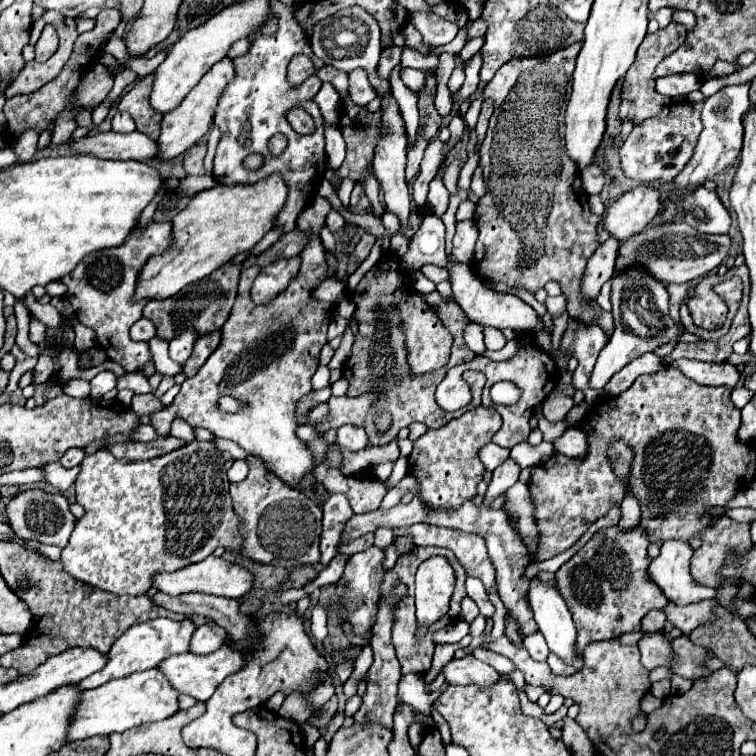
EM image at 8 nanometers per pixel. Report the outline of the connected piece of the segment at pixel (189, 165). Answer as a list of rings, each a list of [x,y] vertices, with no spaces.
[[[196,144],[196,146],[192,146],[192,148],[184,154],[184,170],[186,170],[186,174],[196,174],[196,176],[206,174],[206,172],[204,172],[204,166],[202,166],[204,156],[206,156],[206,144]]]

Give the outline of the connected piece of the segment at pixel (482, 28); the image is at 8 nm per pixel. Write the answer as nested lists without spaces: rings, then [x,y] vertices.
[[[478,18],[478,20],[470,20],[466,26],[468,26],[468,40],[486,34],[486,24],[484,24],[482,18]]]

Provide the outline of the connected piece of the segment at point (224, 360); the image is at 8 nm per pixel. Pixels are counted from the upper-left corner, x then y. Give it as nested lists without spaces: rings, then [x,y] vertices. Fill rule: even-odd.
[[[316,196],[314,202],[298,218],[296,228],[306,230],[312,236],[306,248],[300,252],[302,268],[292,284],[268,306],[254,306],[252,300],[248,300],[250,286],[260,268],[242,270],[236,296],[238,300],[232,308],[230,318],[222,326],[220,346],[204,362],[198,374],[182,384],[182,390],[168,408],[150,414],[150,424],[160,436],[170,434],[174,418],[182,418],[190,426],[208,428],[218,438],[232,440],[246,452],[262,458],[264,466],[288,486],[298,486],[298,482],[314,470],[312,454],[306,448],[306,442],[294,436],[298,426],[294,408],[298,398],[312,392],[312,376],[318,368],[318,354],[328,342],[326,330],[332,318],[332,306],[310,298],[316,284],[320,284],[328,276],[326,250],[318,236],[328,212],[330,202],[322,196]],[[312,224],[316,224],[316,232],[312,230]],[[222,396],[232,396],[244,402],[244,414],[222,414],[218,410],[218,400]]]

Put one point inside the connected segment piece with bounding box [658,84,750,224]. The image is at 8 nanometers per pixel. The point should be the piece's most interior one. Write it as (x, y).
(720, 142)

